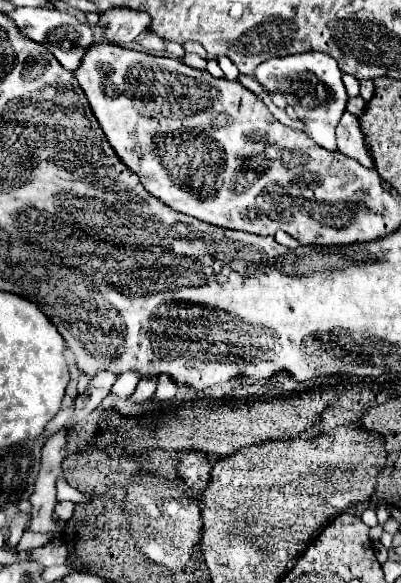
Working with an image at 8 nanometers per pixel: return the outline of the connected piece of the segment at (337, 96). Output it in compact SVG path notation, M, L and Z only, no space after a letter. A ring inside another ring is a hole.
M307 52L271 58L255 68L253 78L265 88L267 94L281 92L287 98L289 106L293 106L297 116L307 124L307 132L317 144L321 144L325 150L339 150L335 142L335 126L345 112L347 92L341 82L343 72L331 56L323 52Z

